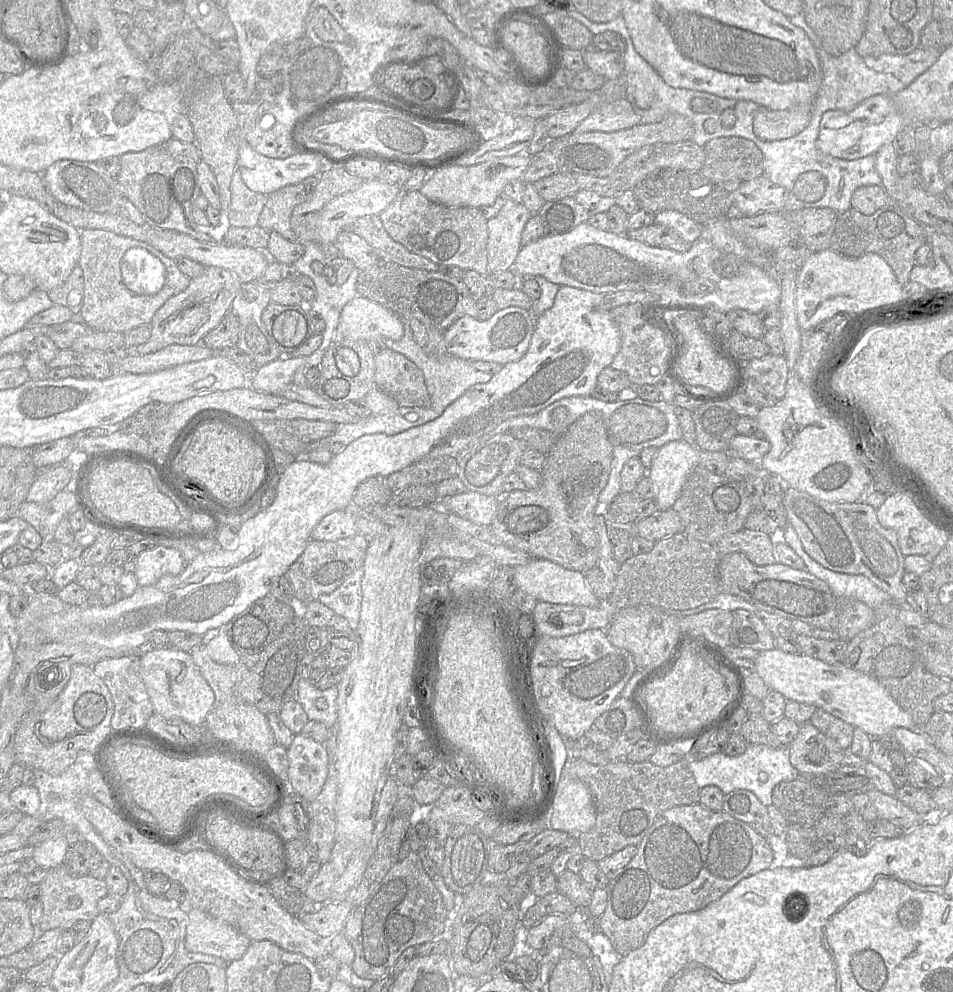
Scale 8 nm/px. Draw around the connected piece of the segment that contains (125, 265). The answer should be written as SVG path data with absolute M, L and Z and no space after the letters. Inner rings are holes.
M132 247L121 260L121 277L125 287L132 293L154 295L165 284L166 270L161 260L149 251Z

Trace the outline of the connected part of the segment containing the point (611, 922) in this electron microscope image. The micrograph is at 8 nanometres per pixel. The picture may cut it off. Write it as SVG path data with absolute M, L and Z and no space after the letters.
M700 803L679 805L662 812L637 845L637 852L617 875L609 880L607 907L599 917L602 932L614 949L625 956L641 947L656 926L667 918L700 910L735 886L740 880L768 869L773 852L768 840L746 823L724 811L712 811Z

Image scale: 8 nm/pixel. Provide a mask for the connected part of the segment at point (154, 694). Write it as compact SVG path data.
M154 647L140 656L140 675L153 706L153 712L166 719L180 719L196 727L204 727L206 716L213 706L215 696L199 668L193 662L190 651L172 647Z

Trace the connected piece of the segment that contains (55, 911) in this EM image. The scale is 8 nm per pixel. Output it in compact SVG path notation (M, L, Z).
M63 865L49 869L44 879L39 883L40 903L43 914L38 925L38 931L50 929L70 929L77 921L92 921L98 914L98 901L108 894L104 879L92 876L72 877Z

